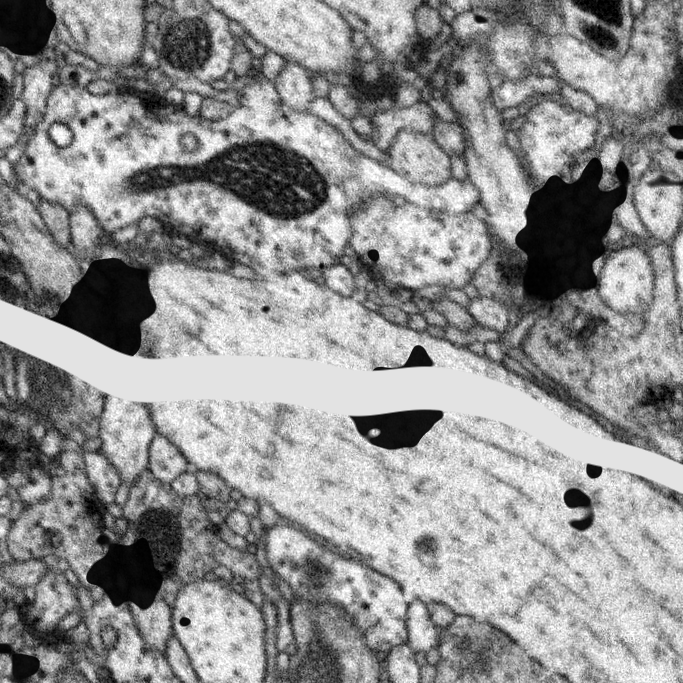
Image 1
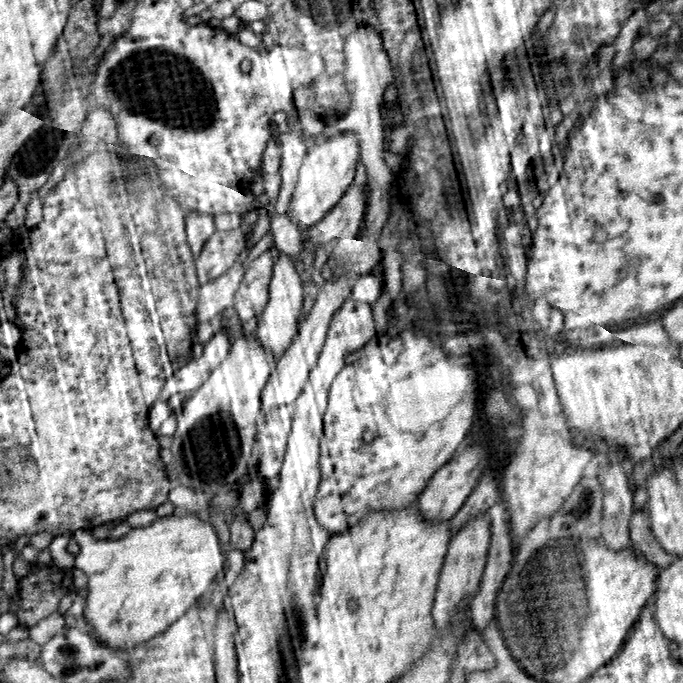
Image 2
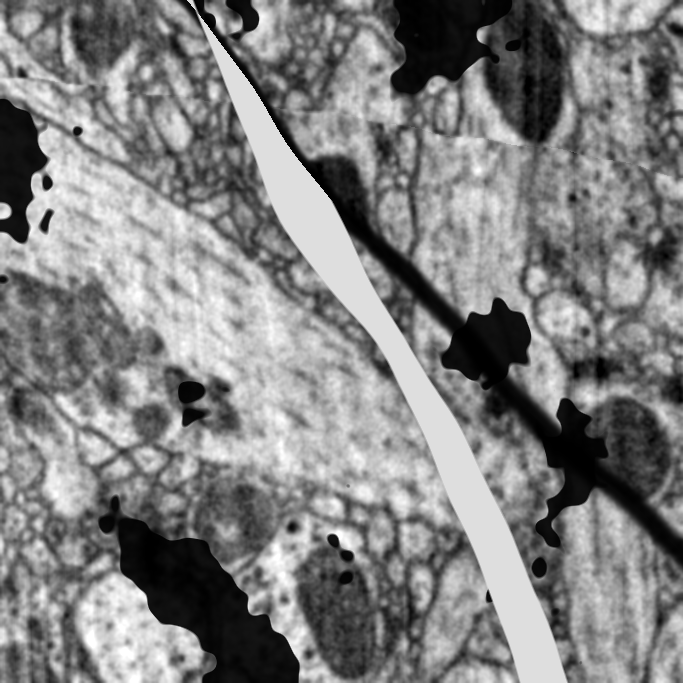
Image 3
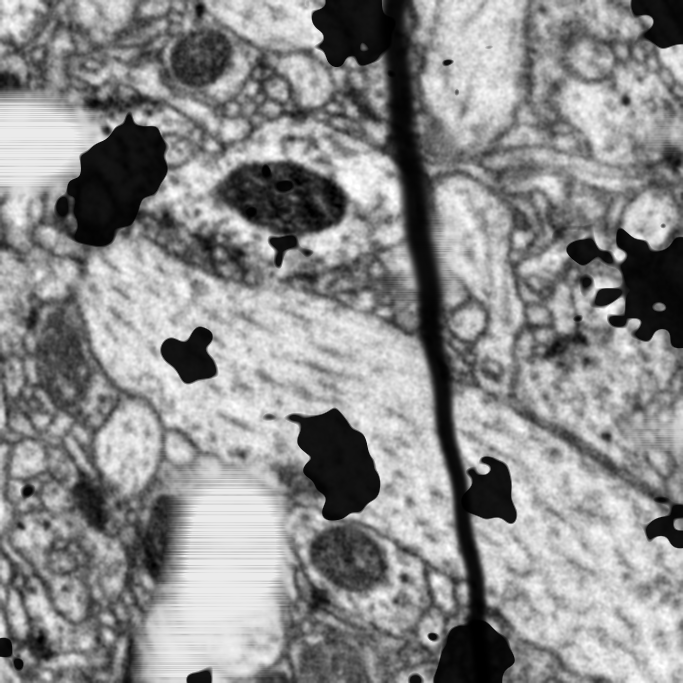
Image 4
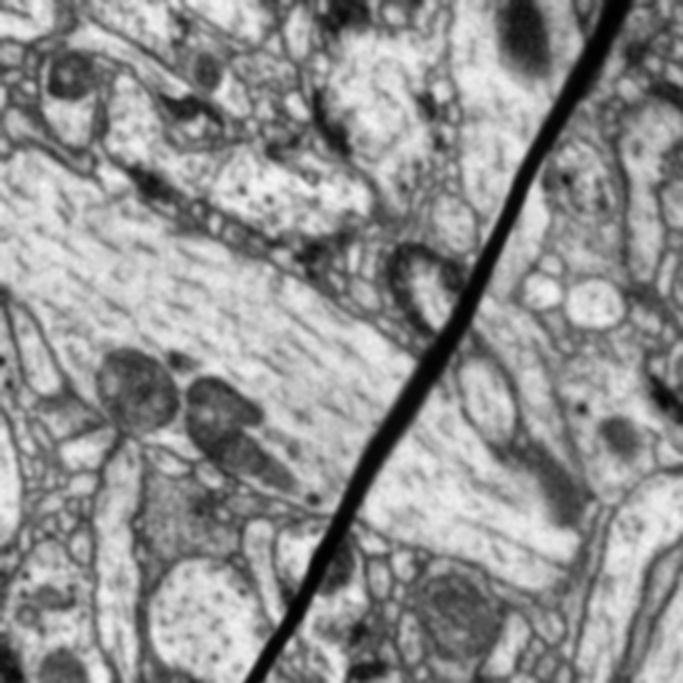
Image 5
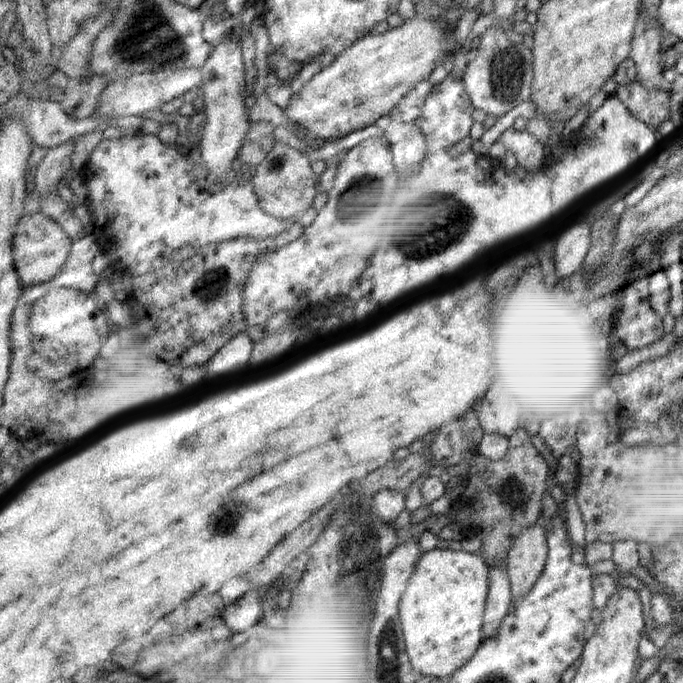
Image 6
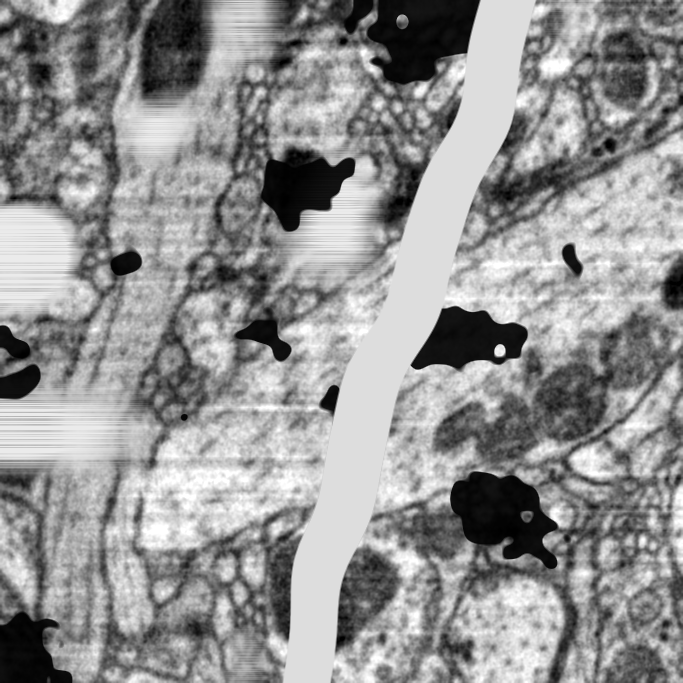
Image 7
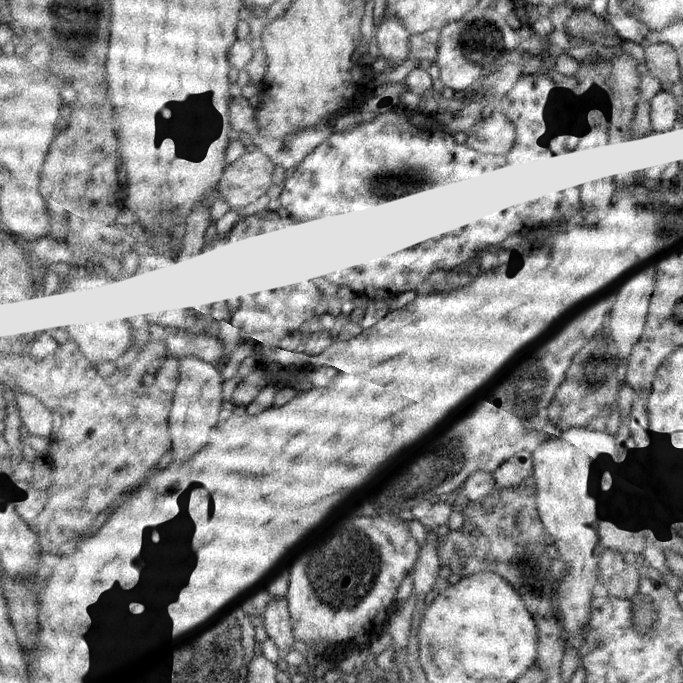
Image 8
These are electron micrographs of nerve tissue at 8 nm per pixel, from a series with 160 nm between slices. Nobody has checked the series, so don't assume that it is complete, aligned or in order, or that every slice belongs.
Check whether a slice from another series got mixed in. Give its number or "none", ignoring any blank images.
2

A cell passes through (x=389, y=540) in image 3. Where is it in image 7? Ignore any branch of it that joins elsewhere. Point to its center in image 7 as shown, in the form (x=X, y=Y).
(x=253, y=564)

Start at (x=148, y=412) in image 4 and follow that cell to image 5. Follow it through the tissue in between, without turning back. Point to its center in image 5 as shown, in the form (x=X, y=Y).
(x=117, y=589)

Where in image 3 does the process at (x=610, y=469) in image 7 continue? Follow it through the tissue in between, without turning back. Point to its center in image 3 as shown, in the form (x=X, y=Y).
(x=94, y=452)

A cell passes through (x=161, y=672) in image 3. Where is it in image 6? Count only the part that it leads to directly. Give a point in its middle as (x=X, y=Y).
(x=442, y=614)

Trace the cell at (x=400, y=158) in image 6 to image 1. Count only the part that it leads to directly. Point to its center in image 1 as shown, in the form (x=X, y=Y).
(x=292, y=87)

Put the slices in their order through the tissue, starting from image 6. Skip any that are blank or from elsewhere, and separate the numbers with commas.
6, 1, 4, 8, 5, 7, 3

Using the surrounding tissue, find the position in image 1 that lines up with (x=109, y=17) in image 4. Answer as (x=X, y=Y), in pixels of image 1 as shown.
(x=102, y=9)

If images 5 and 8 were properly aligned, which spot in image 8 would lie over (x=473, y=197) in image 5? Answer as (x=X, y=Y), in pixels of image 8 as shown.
(x=227, y=162)

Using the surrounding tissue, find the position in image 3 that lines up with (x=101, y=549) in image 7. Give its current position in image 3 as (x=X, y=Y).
(x=586, y=524)

